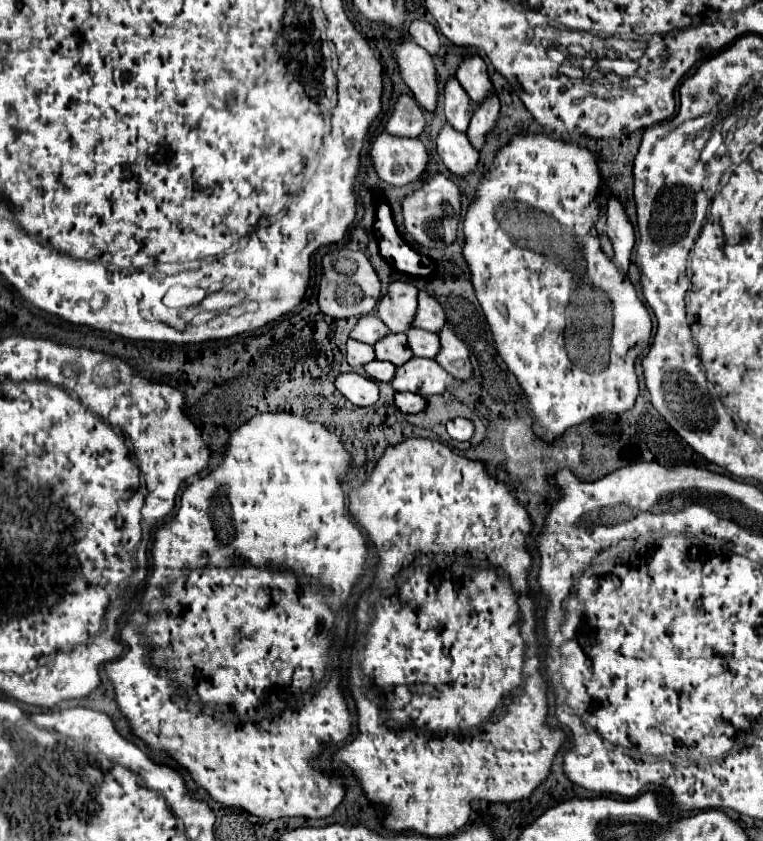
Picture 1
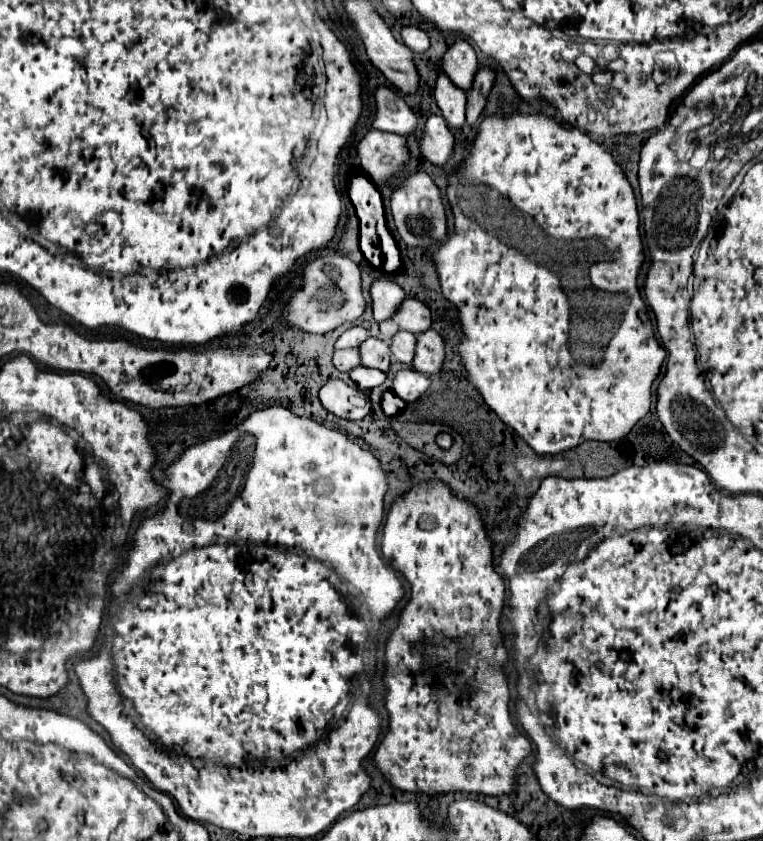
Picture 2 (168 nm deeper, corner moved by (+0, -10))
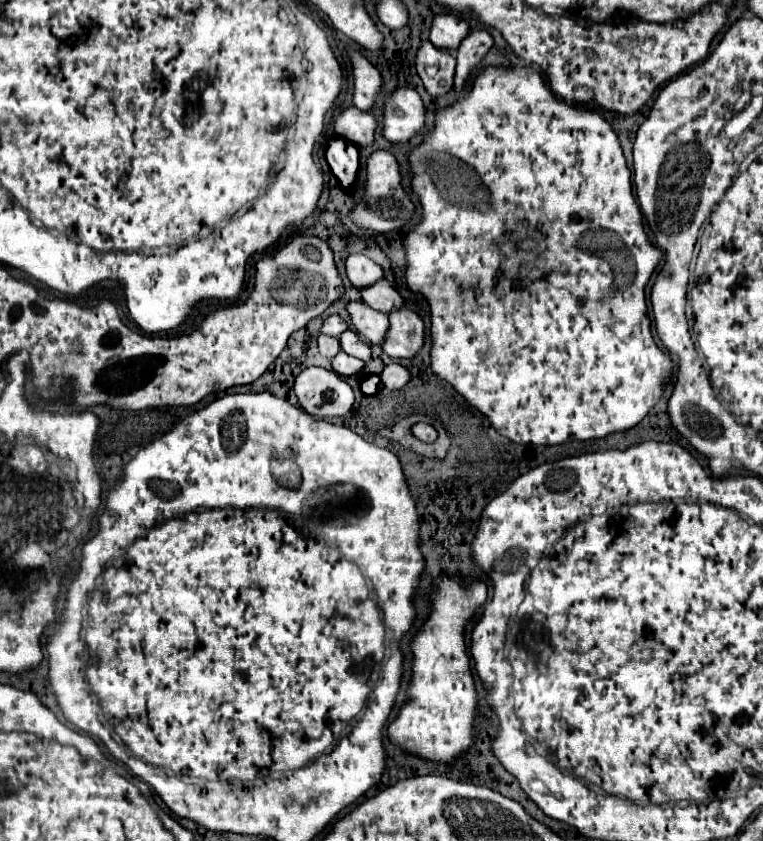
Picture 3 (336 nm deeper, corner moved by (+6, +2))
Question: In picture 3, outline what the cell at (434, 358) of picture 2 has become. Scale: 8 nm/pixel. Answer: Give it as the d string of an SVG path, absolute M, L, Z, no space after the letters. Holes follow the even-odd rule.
M407 306L389 312L389 332L381 344L389 358L413 358L423 346L423 320Z

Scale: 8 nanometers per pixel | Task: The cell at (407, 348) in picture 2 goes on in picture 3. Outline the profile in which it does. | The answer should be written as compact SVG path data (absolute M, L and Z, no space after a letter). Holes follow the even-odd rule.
M349 302L347 312L351 316L351 324L359 336L367 338L371 344L381 346L385 332L389 330L389 320L383 312L377 312L363 302Z

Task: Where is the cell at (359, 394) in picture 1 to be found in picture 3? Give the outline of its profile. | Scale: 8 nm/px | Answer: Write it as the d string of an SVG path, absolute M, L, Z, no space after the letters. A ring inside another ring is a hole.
M305 368L295 376L295 396L303 412L311 416L345 416L353 402L353 390L333 370Z

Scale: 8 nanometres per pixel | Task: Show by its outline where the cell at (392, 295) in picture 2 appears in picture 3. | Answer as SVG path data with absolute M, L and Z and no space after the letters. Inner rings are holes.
M349 254L345 260L345 270L347 270L347 278L355 288L365 288L375 280L383 278L381 266L377 266L373 260L369 260L363 254Z

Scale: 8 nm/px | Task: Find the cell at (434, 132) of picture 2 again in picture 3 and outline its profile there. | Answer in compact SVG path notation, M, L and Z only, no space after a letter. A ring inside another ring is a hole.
M397 88L383 108L381 134L389 142L411 140L425 124L425 106L411 88Z

